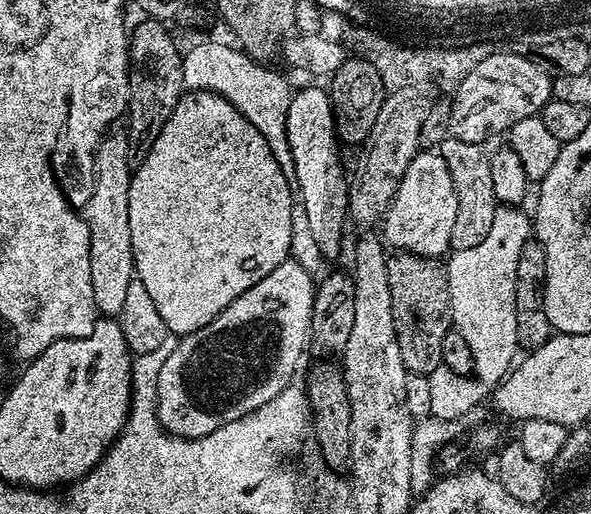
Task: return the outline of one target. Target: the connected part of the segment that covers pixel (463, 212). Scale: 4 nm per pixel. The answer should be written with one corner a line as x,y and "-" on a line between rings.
452,134
446,136
439,146
443,162
447,162
447,170
451,170
451,182
455,182
455,194
459,202
449,243
450,249
455,252
479,246
479,242
483,242
483,238
487,238
487,233
491,231
491,222
495,222
495,210
499,205
495,189
491,186
490,153
484,150
482,145
463,142

